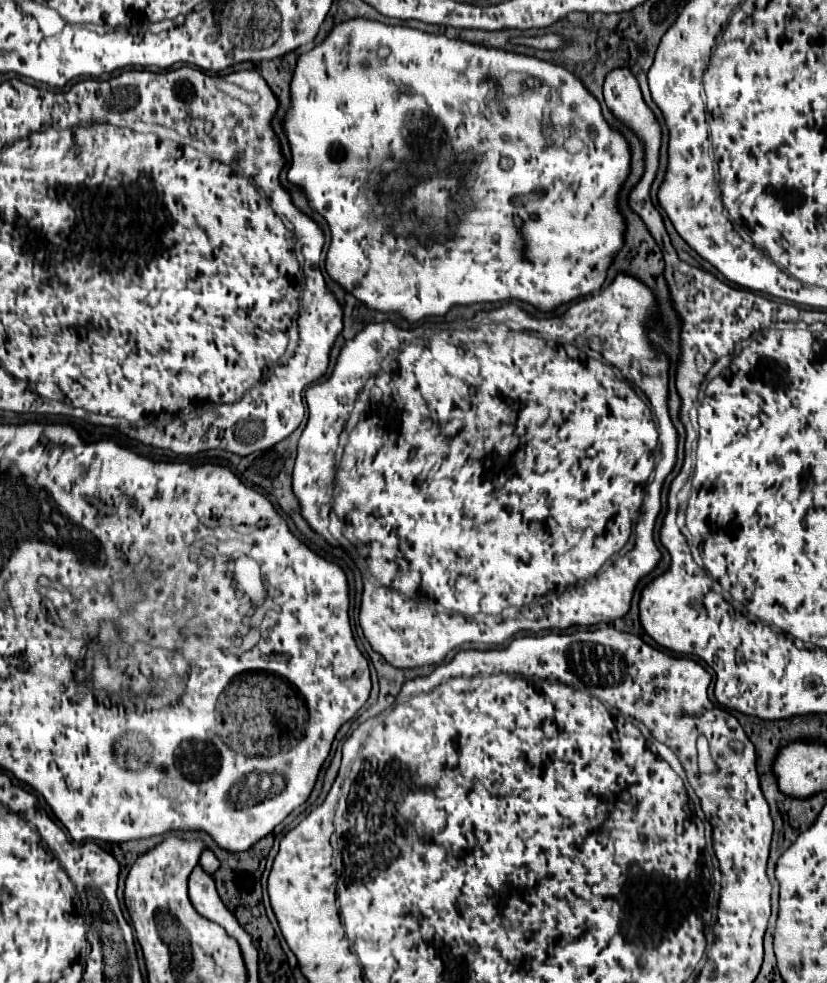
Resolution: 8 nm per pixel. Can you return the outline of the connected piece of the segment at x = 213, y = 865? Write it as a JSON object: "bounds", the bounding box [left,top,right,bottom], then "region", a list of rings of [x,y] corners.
{"bounds":[199,849,219,875],"region":[[[205,849],[201,853],[201,857],[199,857],[199,867],[203,867],[203,871],[207,871],[211,875],[211,873],[215,873],[219,869],[219,861],[209,849]]]}

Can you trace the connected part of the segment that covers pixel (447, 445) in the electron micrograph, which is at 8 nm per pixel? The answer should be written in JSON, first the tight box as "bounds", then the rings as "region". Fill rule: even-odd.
{"bounds":[293,275,677,669],"region":[[[617,275],[615,281],[607,289],[603,289],[599,295],[577,301],[567,309],[567,313],[557,315],[557,317],[549,317],[549,319],[533,317],[533,315],[521,311],[515,303],[509,303],[501,309],[495,309],[489,313],[479,313],[469,323],[469,327],[465,327],[465,329],[437,331],[433,327],[419,327],[413,331],[403,331],[391,323],[375,323],[375,325],[367,325],[353,341],[349,341],[343,347],[339,361],[337,361],[337,367],[328,380],[324,383],[314,383],[305,391],[305,399],[309,405],[309,421],[307,421],[307,427],[305,427],[301,439],[299,439],[299,451],[297,451],[295,469],[293,469],[293,491],[301,503],[301,513],[307,519],[307,523],[319,535],[323,535],[331,546],[336,547],[339,544],[329,531],[329,511],[331,511],[333,481],[335,481],[333,509],[341,519],[345,519],[346,531],[343,530],[344,536],[352,544],[356,544],[353,545],[353,552],[348,554],[355,562],[360,557],[365,558],[366,562],[369,563],[371,573],[379,579],[379,583],[383,583],[383,585],[373,585],[373,587],[367,587],[367,583],[364,583],[359,623],[363,627],[365,637],[373,645],[373,649],[387,663],[391,663],[393,667],[409,667],[409,669],[417,667],[417,665],[439,663],[441,659],[445,659],[445,655],[449,651],[457,649],[459,645],[463,645],[467,641],[469,643],[501,645],[511,635],[515,635],[517,631],[523,631],[523,629],[539,633],[543,629],[555,629],[555,627],[567,629],[571,625],[587,625],[589,627],[589,625],[597,625],[603,621],[611,623],[613,619],[623,617],[629,611],[635,585],[639,583],[641,577],[645,577],[649,571],[653,571],[657,561],[661,559],[661,553],[653,541],[653,525],[655,525],[657,513],[661,509],[659,507],[659,493],[661,493],[663,479],[671,473],[675,459],[677,459],[677,431],[675,431],[675,427],[669,419],[669,411],[667,411],[667,365],[669,363],[667,363],[665,355],[657,357],[645,339],[645,323],[643,321],[653,319],[653,309],[655,309],[655,299],[653,299],[653,293],[647,285],[643,285],[639,279],[633,279],[629,275]],[[575,343],[585,343],[589,349],[599,351],[601,361],[611,363],[611,367],[615,367],[615,371],[619,371],[619,375],[623,375],[623,379],[619,379],[615,375],[615,371],[611,367],[603,365],[599,359],[591,359],[589,355],[585,355]],[[389,355],[391,355],[391,359],[397,357],[395,359],[397,367],[391,373],[379,369]],[[375,371],[377,371],[377,405],[375,405],[375,411],[349,433],[349,441],[345,445],[343,461],[337,469],[335,449],[339,443],[339,435],[345,429],[345,423],[347,423],[347,419],[355,407],[357,397],[359,397],[359,391],[363,389],[365,381],[371,375],[375,375]],[[629,383],[633,387],[645,387],[647,403],[651,405],[655,421],[653,421],[649,407],[637,397],[637,393],[631,389]],[[391,423],[399,423],[399,427],[407,427],[409,439],[403,435],[399,435],[397,439],[387,439]],[[655,423],[657,423],[657,431],[659,431],[659,459],[657,459],[657,463],[655,463],[655,453],[657,453]],[[633,531],[635,531],[635,547],[625,555],[617,555],[625,547],[625,543],[629,541]],[[611,557],[613,557],[611,567],[607,567],[607,571],[601,571],[603,563],[609,561]],[[527,605],[529,605],[529,611],[519,611],[515,619],[505,617],[505,621],[475,621],[477,613],[501,615],[503,611],[507,613],[509,607],[519,609],[519,607],[527,607]]]}

